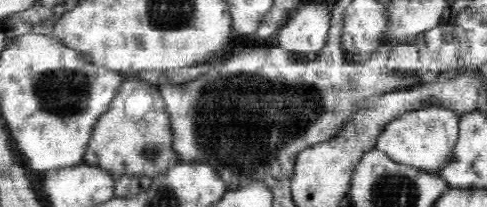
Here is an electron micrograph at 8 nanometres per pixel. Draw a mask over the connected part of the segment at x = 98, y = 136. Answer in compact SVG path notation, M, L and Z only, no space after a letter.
M125 75L109 107L93 126L84 163L109 171L115 178L129 174L153 179L170 166L169 162L181 161L174 153L171 121L158 86Z

